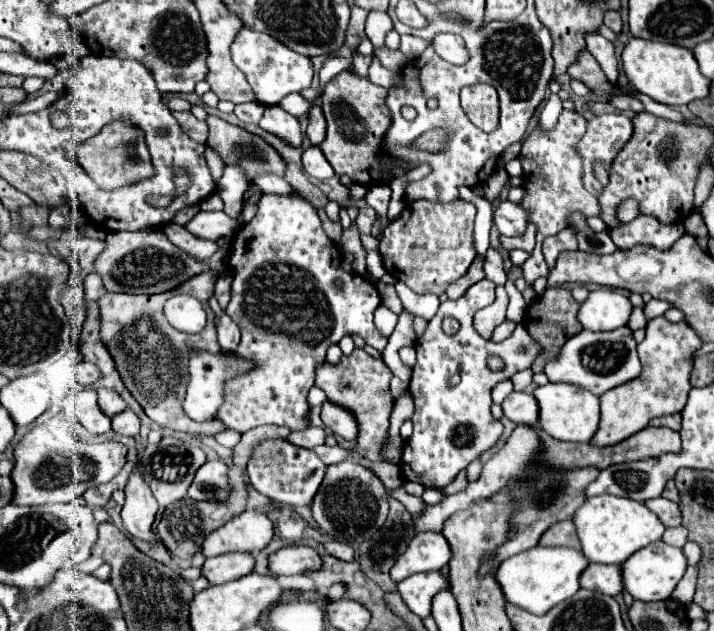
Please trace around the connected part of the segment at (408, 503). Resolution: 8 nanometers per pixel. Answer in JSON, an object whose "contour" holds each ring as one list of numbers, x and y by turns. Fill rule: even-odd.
{"contour":[[403,488,393,490,391,496,393,496,395,500,399,500,399,502,411,512,411,516,419,516,419,512,421,512,421,508,423,508,423,500,421,500,421,498,415,498,415,496,407,494]]}

